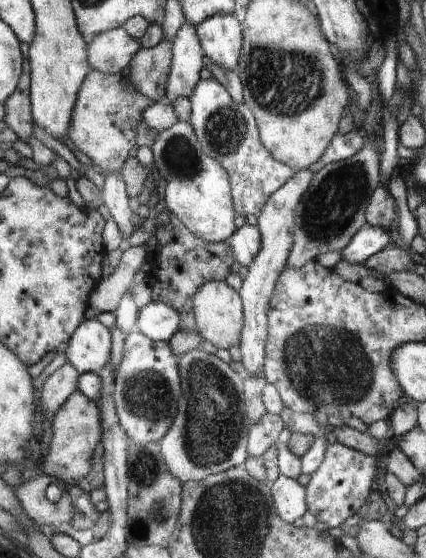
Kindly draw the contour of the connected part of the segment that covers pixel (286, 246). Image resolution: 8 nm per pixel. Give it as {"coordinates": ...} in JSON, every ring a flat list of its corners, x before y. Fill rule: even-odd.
{"coordinates":[[308,168,297,171,287,184,277,192,272,193,271,199,264,205,263,211,257,216,257,227,261,234,261,249,256,259,247,267,245,280,238,291,244,298,244,331,239,345,241,361,247,375,257,375,264,371,265,348,268,340,268,312,274,290,288,263,294,242,294,215,296,205,311,183,313,172]]}

